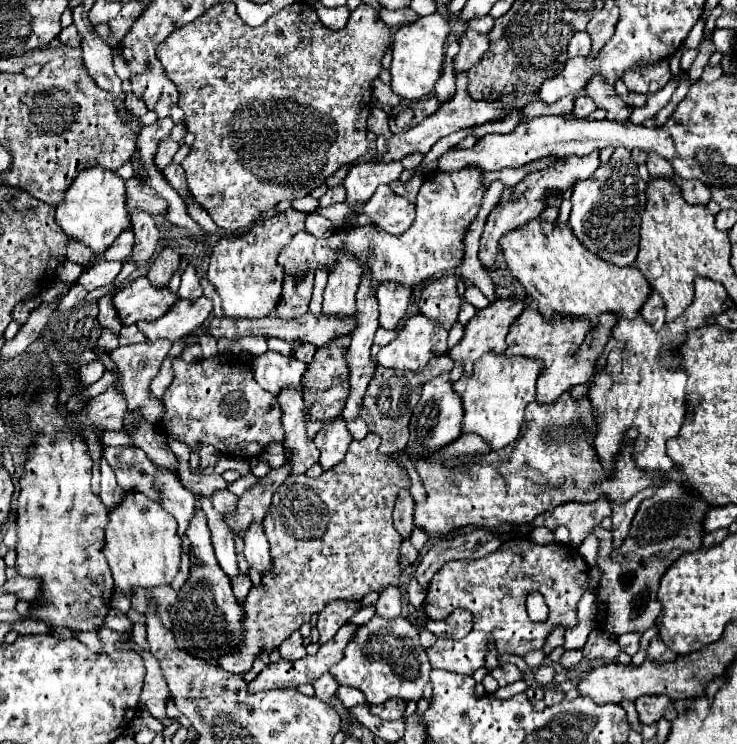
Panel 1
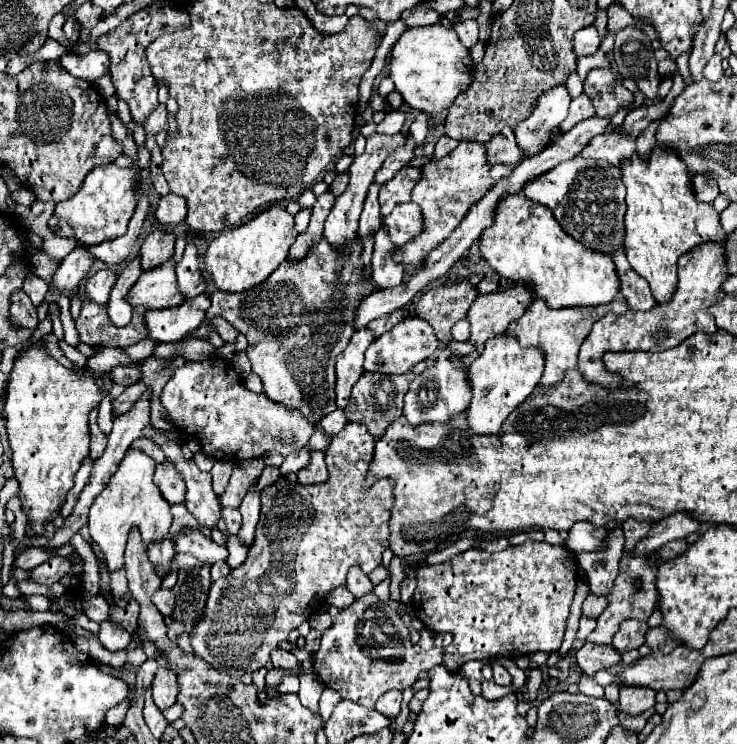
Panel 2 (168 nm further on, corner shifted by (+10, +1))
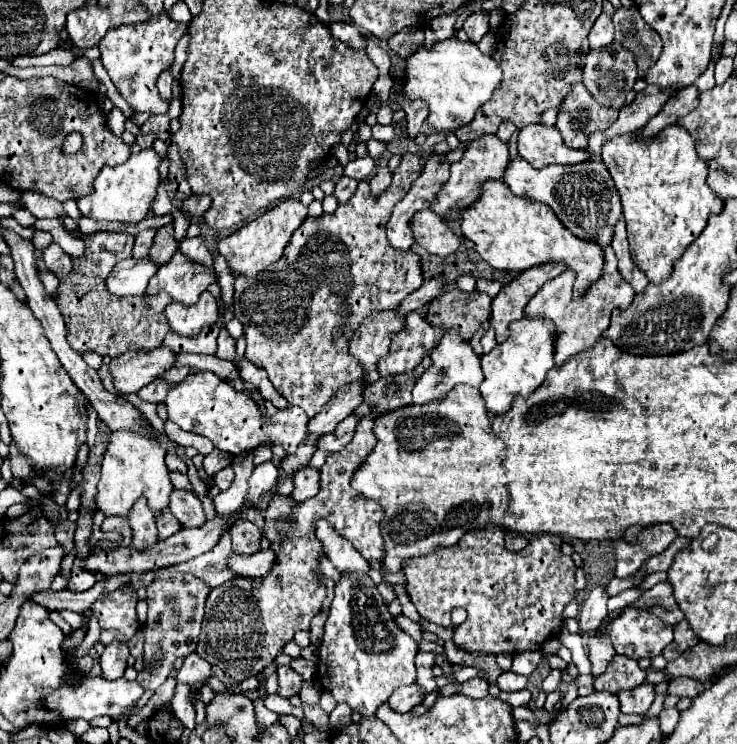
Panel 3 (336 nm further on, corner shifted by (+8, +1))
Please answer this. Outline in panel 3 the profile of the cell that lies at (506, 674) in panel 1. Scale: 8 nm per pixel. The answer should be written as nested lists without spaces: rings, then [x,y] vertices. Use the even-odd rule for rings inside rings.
[[[504,671],[498,679],[498,687],[500,691],[520,691],[524,689],[528,683],[528,679],[524,675],[516,675],[516,673],[510,673],[510,671]]]

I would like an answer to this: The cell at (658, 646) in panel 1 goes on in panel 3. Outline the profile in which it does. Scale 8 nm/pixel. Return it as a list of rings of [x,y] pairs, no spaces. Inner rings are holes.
[[[680,621],[676,627],[674,627],[674,641],[664,647],[662,655],[666,661],[674,661],[680,653],[684,653],[686,649],[690,649],[692,645],[696,645],[700,639],[696,639],[696,635],[692,635],[692,629],[688,627],[688,623]]]

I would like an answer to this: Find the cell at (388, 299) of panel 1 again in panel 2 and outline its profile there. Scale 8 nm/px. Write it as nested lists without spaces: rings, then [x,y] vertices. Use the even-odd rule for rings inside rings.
[[[380,227],[374,235],[374,255],[372,255],[372,281],[380,289],[396,287],[404,279],[402,263],[394,263],[394,259],[390,259],[392,251],[396,251],[396,245],[390,243],[386,227]]]

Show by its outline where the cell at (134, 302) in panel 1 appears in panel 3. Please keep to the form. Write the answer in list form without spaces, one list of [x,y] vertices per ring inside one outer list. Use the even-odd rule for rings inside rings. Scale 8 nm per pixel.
[[[176,251],[174,257],[168,263],[160,265],[158,273],[150,279],[146,295],[156,295],[164,289],[172,297],[172,301],[192,305],[214,281],[214,271],[208,271],[208,267],[196,267],[196,263],[188,263],[188,259],[184,259],[184,255]]]

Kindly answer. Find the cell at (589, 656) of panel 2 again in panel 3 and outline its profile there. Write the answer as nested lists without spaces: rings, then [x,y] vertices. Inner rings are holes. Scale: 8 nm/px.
[[[614,655],[612,661],[608,663],[606,671],[596,675],[594,687],[596,687],[596,691],[618,693],[618,691],[642,685],[644,677],[646,677],[646,671],[638,667],[636,659],[630,659],[624,655]]]

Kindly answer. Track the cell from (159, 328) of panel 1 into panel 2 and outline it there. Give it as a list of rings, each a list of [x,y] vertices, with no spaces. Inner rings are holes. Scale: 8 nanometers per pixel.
[[[198,295],[194,299],[186,299],[180,307],[150,309],[146,313],[148,337],[160,343],[178,343],[206,321],[208,307],[210,299],[206,295]]]

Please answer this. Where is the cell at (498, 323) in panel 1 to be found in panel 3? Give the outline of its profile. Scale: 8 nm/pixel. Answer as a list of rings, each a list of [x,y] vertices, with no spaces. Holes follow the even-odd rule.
[[[546,263],[526,269],[516,279],[512,279],[494,299],[492,299],[492,313],[490,325],[496,331],[496,343],[502,343],[508,337],[508,325],[516,319],[522,319],[524,305],[528,299],[550,279],[564,273],[566,267],[560,263]]]

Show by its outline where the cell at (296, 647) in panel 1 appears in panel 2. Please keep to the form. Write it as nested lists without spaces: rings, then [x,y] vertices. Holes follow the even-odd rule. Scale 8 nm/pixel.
[[[274,649],[274,651],[272,651],[272,665],[278,667],[278,669],[286,669],[286,671],[290,671],[292,675],[298,675],[298,673],[300,673],[300,663],[298,663],[298,659],[296,659],[290,651]]]

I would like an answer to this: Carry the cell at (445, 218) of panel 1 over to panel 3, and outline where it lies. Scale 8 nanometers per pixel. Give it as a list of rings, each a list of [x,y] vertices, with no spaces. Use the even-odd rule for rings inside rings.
[[[482,135],[474,141],[470,141],[464,149],[464,155],[460,161],[450,165],[450,179],[444,183],[444,187],[436,193],[436,199],[432,201],[432,211],[438,215],[444,215],[444,219],[456,219],[464,207],[470,207],[478,201],[482,187],[488,179],[502,179],[508,165],[508,145],[502,143],[496,135]]]

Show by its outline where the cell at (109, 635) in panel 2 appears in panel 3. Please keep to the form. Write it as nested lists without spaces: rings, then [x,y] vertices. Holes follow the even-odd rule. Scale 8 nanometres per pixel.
[[[112,641],[104,647],[104,653],[100,657],[100,665],[102,665],[102,675],[106,679],[118,679],[124,675],[126,669],[126,659],[128,659],[130,651],[126,647],[126,643],[120,641]]]

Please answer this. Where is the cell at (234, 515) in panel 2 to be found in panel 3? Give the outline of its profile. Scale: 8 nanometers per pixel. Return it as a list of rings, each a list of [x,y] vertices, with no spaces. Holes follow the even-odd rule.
[[[236,519],[236,523],[232,523],[232,527],[230,527],[230,537],[232,537],[232,549],[236,553],[252,555],[258,551],[262,533],[260,533],[258,525],[244,521],[244,519]]]

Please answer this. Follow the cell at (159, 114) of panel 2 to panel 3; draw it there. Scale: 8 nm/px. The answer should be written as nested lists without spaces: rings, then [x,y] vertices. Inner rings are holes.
[[[164,71],[164,73],[158,77],[158,91],[160,91],[160,95],[162,95],[166,101],[172,99],[172,75],[170,75],[170,71]]]

